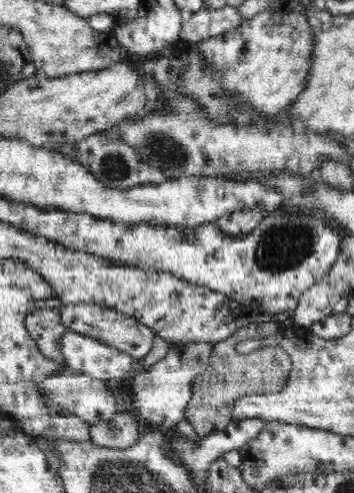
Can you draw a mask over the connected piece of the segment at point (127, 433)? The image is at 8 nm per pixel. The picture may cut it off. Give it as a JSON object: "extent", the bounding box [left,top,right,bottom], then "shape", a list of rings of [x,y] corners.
{"extent":[89,375,143,449],"shape":[[[127,375],[122,380],[113,383],[115,400],[122,404],[120,393],[123,396],[123,412],[116,413],[114,417],[102,423],[91,425],[89,439],[96,447],[110,447],[112,449],[128,449],[136,443],[140,437],[143,426],[133,412],[133,401],[131,398],[132,375]]]}

